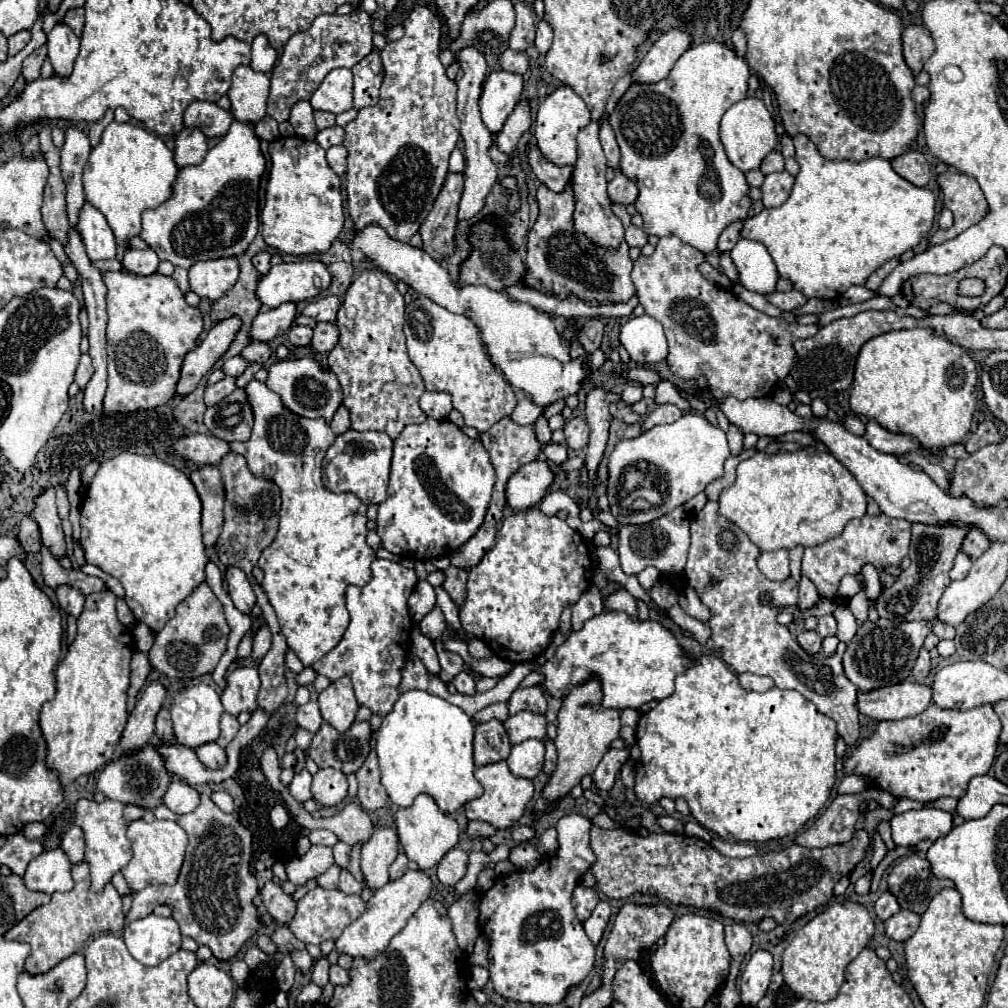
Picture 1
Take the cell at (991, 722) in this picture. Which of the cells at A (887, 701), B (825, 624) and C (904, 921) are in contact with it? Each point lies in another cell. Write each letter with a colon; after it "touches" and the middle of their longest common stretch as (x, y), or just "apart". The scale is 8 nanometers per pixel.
A: touches (904, 717)
B: apart
C: apart

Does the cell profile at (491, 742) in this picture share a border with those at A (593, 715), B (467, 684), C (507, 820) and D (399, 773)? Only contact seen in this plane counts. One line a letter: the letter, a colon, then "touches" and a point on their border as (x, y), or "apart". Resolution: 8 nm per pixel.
A: apart
B: apart
C: touches (491, 763)
D: touches (473, 747)

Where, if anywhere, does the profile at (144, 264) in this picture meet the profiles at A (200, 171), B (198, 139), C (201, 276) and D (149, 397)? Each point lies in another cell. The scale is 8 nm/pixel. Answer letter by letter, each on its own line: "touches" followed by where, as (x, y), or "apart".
A: touches (155, 252)
B: apart
C: apart
D: touches (141, 275)

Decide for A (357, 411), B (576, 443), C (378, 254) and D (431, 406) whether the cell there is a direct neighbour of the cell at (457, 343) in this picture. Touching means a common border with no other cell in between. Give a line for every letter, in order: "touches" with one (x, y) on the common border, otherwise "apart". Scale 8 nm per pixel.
A: touches (407, 351)
B: apart
C: touches (460, 315)
D: touches (443, 392)

